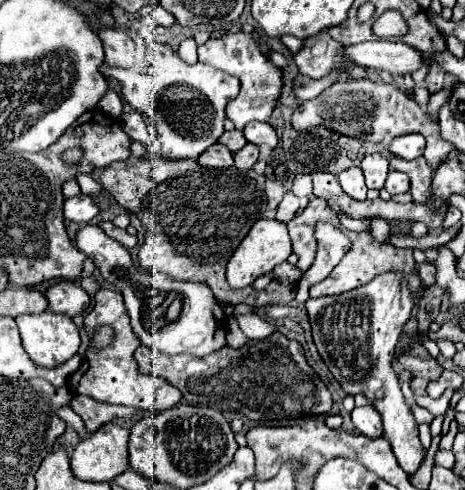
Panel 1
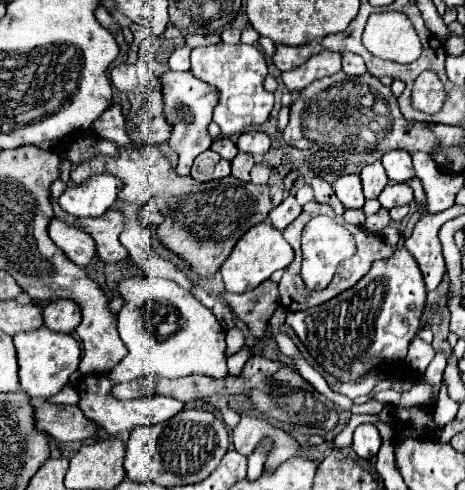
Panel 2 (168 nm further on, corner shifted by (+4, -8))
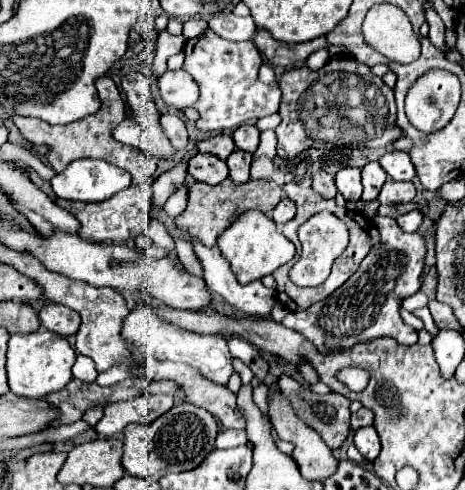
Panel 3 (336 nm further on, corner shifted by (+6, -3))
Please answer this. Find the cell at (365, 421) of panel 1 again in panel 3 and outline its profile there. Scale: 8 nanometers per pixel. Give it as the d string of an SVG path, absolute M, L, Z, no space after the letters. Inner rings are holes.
M375 427L357 429L355 435L353 435L353 441L355 441L355 447L359 449L359 453L363 457L367 457L369 461L377 459L377 455L381 453L381 441L379 441L379 435L377 435Z

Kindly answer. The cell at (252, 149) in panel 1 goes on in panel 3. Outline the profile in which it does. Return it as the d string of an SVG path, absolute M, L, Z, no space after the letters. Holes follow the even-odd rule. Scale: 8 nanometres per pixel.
M233 151L227 159L227 167L229 167L229 177L233 179L233 183L245 183L249 181L249 167L251 167L251 153L245 151Z

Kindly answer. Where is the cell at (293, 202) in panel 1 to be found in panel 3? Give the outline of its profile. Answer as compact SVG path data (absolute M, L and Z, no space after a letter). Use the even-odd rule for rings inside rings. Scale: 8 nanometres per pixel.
M281 199L279 205L273 209L273 221L277 225L283 225L295 217L295 203L291 199Z

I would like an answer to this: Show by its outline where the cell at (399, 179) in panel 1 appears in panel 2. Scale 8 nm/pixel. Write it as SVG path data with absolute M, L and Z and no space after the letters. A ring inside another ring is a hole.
M389 182L389 184L383 188L383 192L379 194L377 200L381 202L383 208L391 210L391 208L395 208L395 206L411 204L411 202L413 202L413 192L411 192L411 188L409 188L407 184L391 184L391 182Z

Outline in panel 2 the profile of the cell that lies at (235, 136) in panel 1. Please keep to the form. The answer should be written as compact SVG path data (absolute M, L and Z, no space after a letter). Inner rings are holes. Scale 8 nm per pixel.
M217 138L211 144L211 150L215 150L217 154L221 154L225 160L233 160L237 156L237 146L229 140L229 138Z

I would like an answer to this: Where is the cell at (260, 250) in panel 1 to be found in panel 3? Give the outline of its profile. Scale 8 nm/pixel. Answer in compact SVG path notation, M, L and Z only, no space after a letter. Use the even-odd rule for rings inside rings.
M245 211L245 215L239 215L235 223L231 223L217 237L217 245L223 257L231 263L231 269L239 283L251 283L255 279L271 275L277 267L295 257L295 245L277 229L275 221L261 211Z

